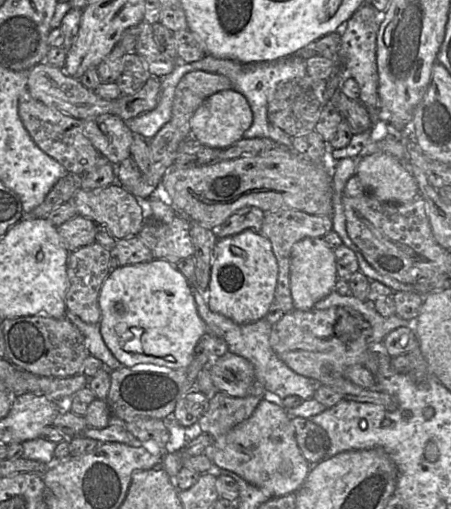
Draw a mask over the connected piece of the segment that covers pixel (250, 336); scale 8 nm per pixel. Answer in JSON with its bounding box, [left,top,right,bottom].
[194,290,318,400]

